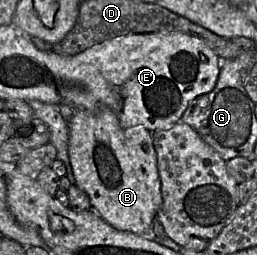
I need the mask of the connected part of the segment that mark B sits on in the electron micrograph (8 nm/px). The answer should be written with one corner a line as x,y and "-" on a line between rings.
104,107
94,112
75,109
67,124
68,155
76,186
88,195
92,210
116,230
136,235
151,230
162,205
152,132
144,127
121,127
116,114

